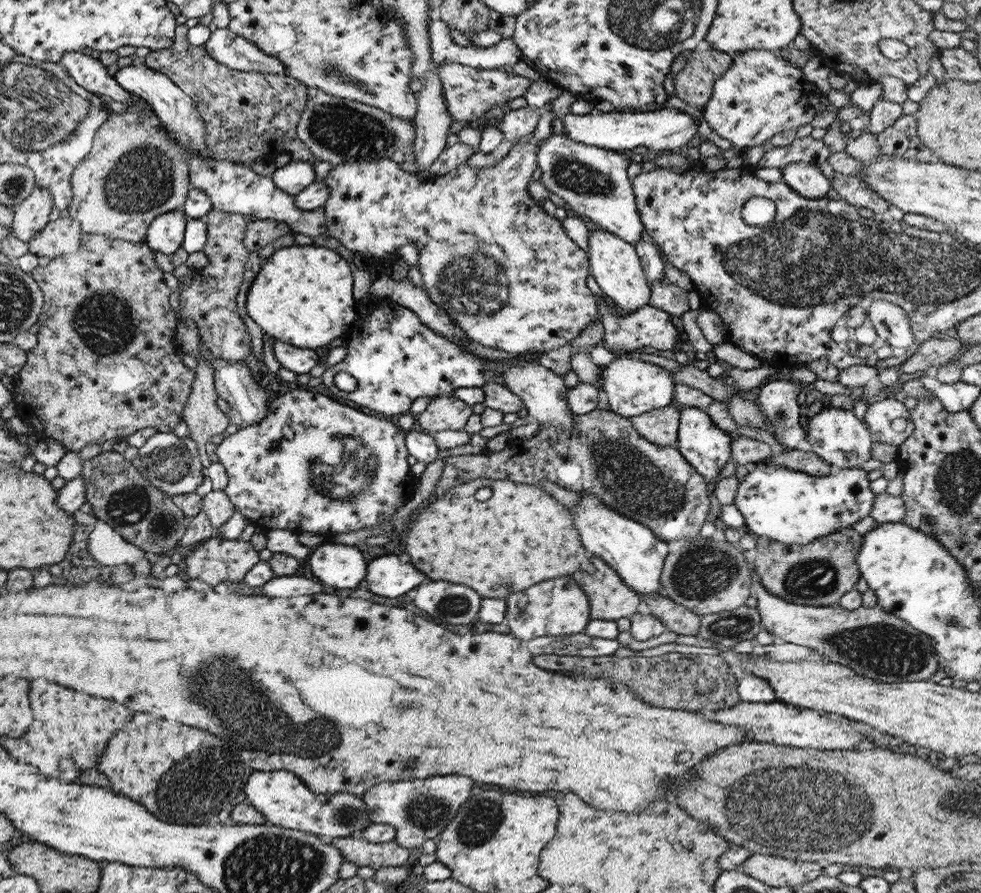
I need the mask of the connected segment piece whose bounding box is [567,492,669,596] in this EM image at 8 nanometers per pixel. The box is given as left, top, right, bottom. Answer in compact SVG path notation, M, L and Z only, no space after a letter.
M577 492L577 494L580 500L574 506L567 506L567 508L572 514L574 527L577 529L584 549L615 570L615 574L623 584L629 586L638 596L661 593L658 578L663 560L669 554L667 543L659 540L643 524L625 518L610 508L605 508L596 496L586 492Z

